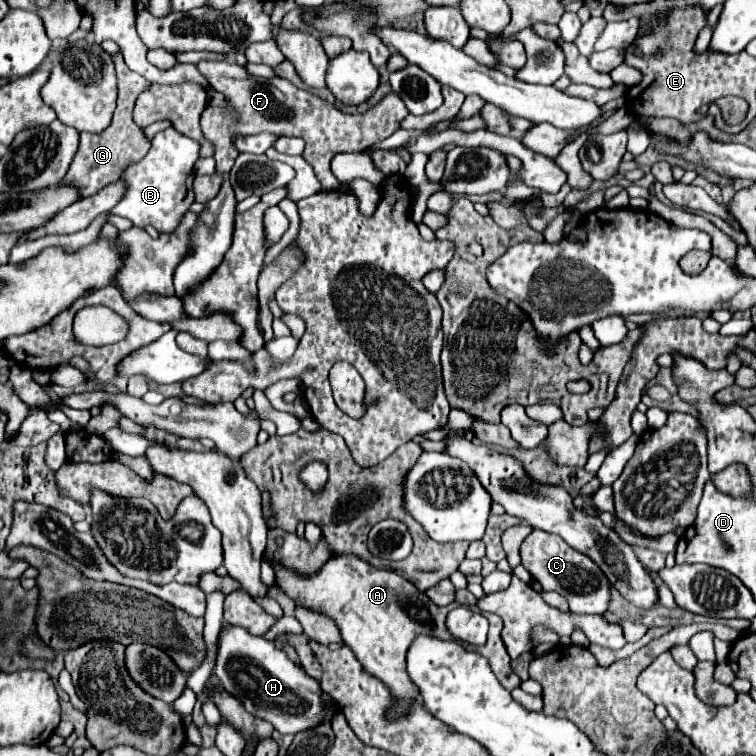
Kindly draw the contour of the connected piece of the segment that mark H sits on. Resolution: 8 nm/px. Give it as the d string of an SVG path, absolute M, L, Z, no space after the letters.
M224 625L220 631L214 675L228 693L244 703L246 711L266 719L280 733L304 731L318 725L324 717L320 703L320 683L294 665L274 641L254 637L242 627Z

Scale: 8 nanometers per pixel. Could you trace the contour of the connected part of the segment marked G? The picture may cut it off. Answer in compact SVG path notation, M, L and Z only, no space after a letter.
M114 53L112 61L116 65L116 75L118 75L118 105L114 111L114 119L98 135L80 133L78 153L70 165L70 171L66 173L68 179L74 179L74 183L78 183L78 187L82 187L82 197L96 195L100 189L116 183L120 179L122 167L126 167L126 163L142 159L142 155L146 155L146 151L150 149L150 141L144 135L144 129L138 127L132 119L136 99L140 93L146 91L146 87L150 87L150 83L146 79L142 79L138 73L130 71L120 53Z

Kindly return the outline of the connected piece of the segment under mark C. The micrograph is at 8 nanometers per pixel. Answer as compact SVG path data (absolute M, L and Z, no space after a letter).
M534 529L520 547L522 565L528 569L534 581L542 585L544 591L556 591L568 599L570 611L574 613L604 613L610 599L610 583L602 575L600 567L586 555L574 551L566 541L548 531Z

